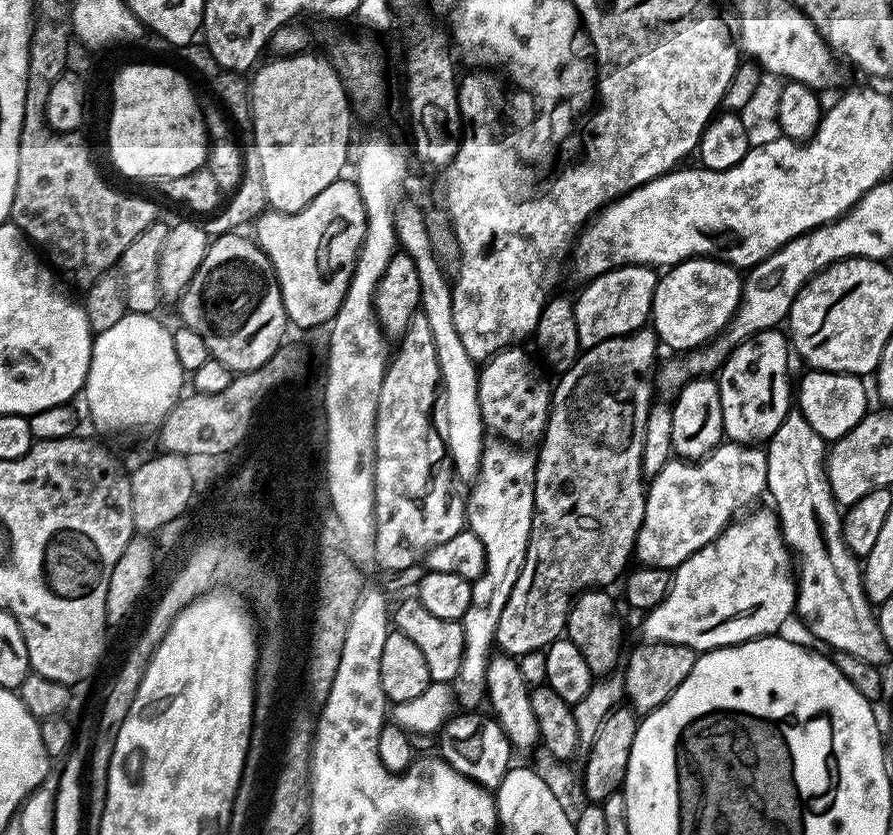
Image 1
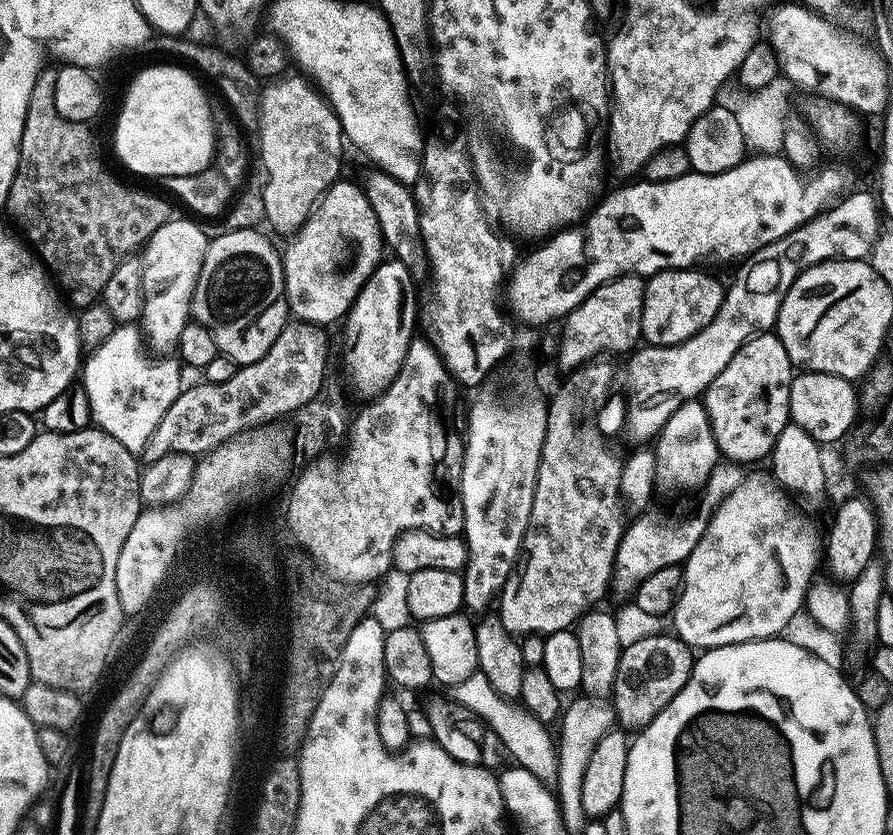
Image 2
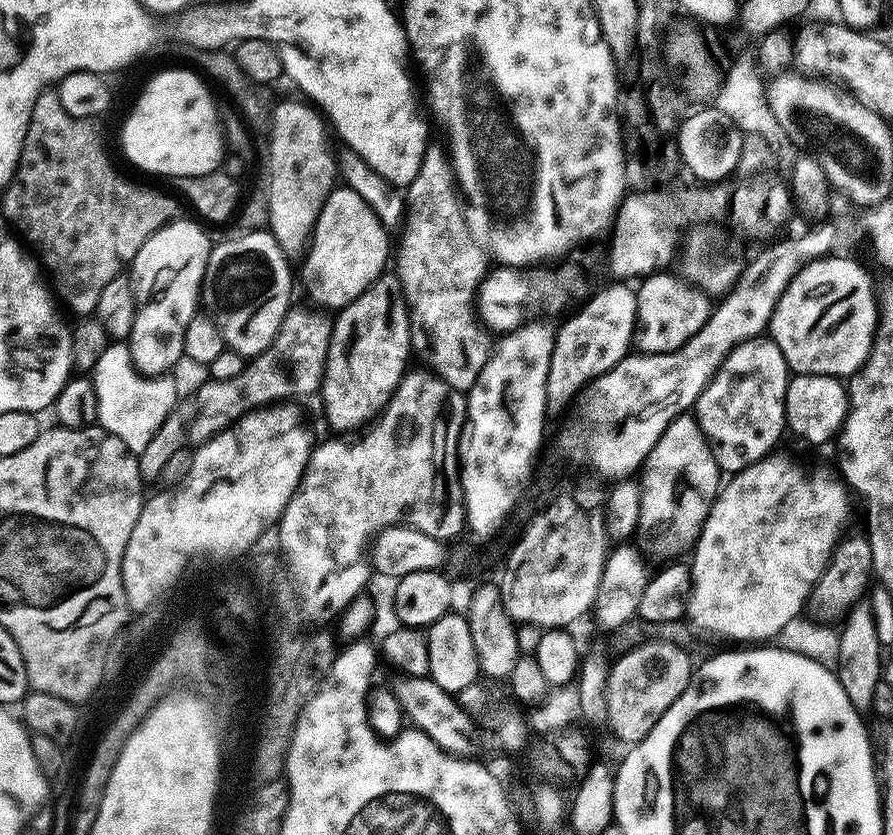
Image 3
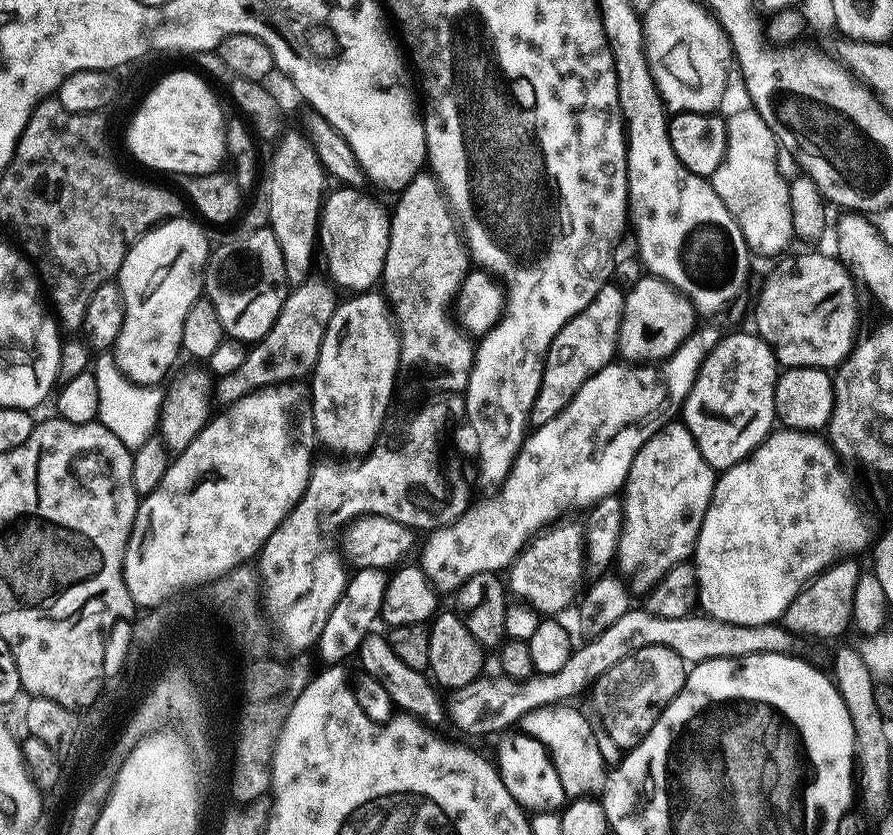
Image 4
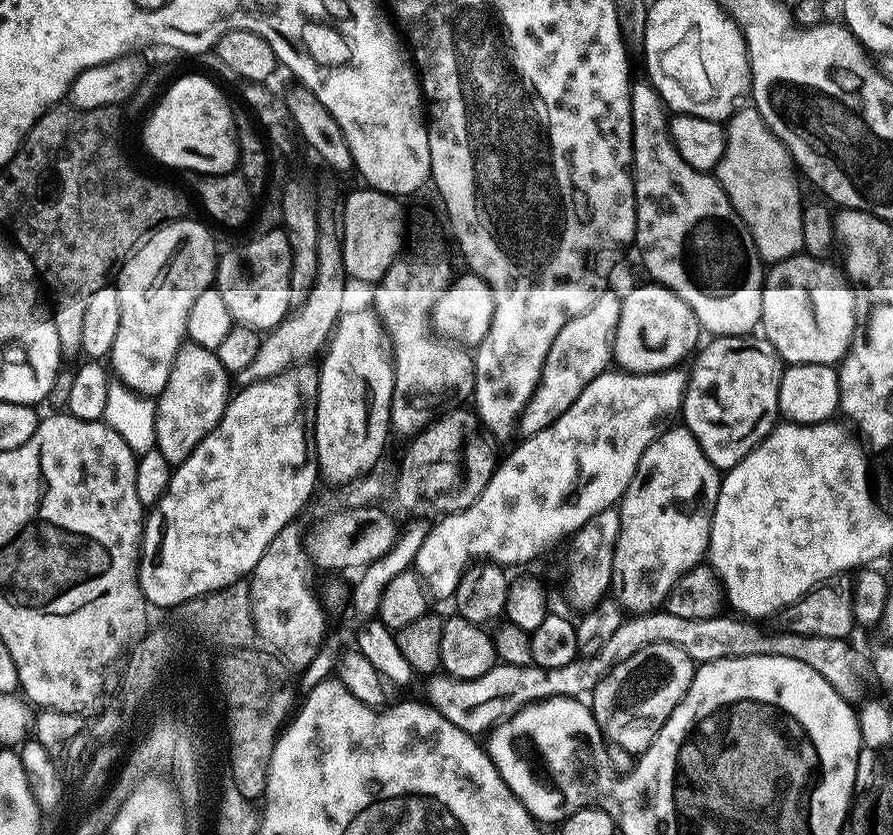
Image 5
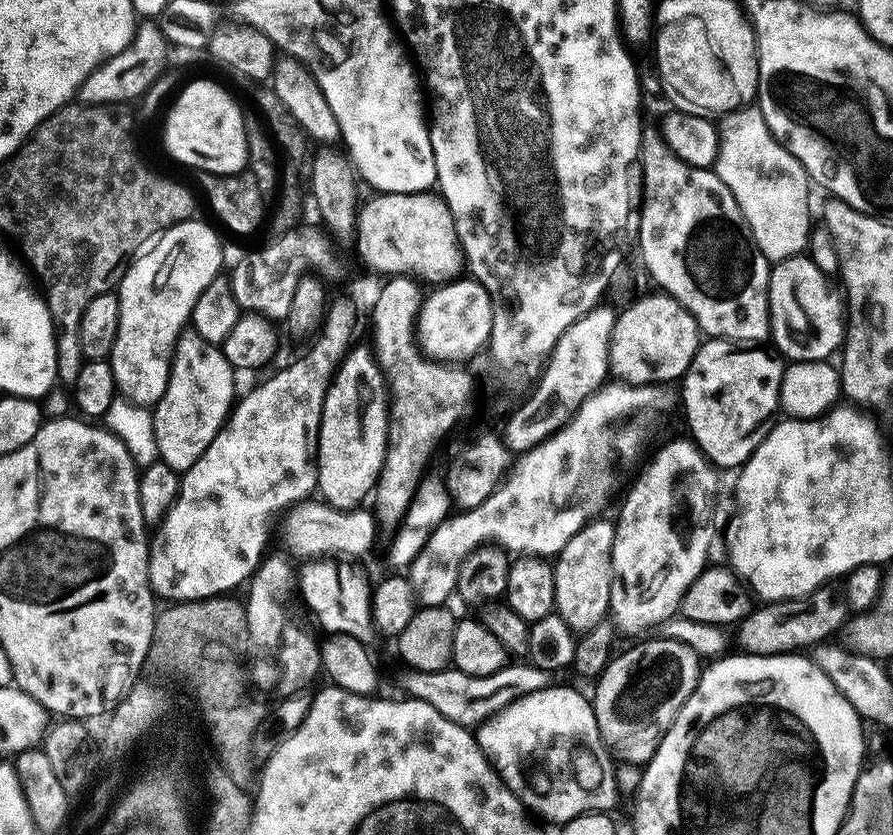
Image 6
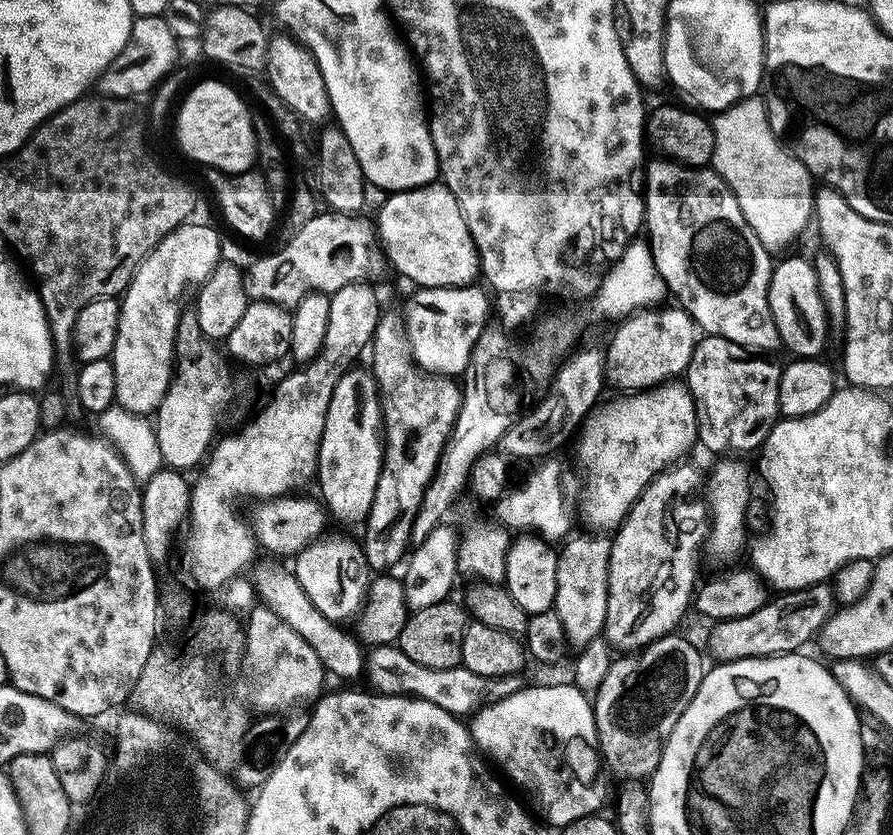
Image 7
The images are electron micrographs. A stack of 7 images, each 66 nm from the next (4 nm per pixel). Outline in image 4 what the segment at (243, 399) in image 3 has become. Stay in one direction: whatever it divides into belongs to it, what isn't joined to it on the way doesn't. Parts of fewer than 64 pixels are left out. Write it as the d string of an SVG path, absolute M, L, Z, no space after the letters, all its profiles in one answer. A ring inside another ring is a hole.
M309 278L289 291L274 326L255 346L247 349L242 366L238 366L234 374L219 377L220 396L226 405L232 406L244 396L263 389L300 382L303 376L304 379L311 377L320 357L328 323L338 303L332 294L333 287L316 279Z

